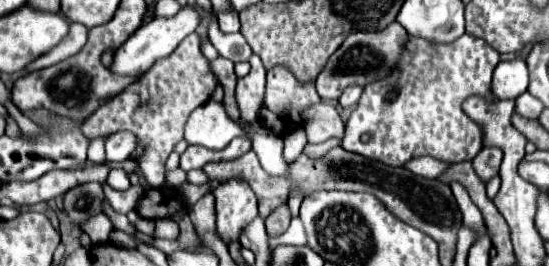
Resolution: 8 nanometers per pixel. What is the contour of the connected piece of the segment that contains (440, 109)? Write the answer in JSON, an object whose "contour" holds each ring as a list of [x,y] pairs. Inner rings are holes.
{"contour":[[[469,33],[461,35],[453,43],[435,43],[409,35],[393,73],[365,87],[357,109],[353,109],[347,121],[343,147],[351,153],[359,153],[363,157],[381,161],[391,167],[403,167],[411,159],[423,155],[435,157],[445,163],[471,161],[483,149],[483,127],[477,121],[473,121],[461,107],[473,95],[483,97],[487,103],[493,105],[499,101],[491,91],[491,73],[499,61],[501,55],[487,41]],[[363,133],[371,133],[369,143],[361,143]]]}

